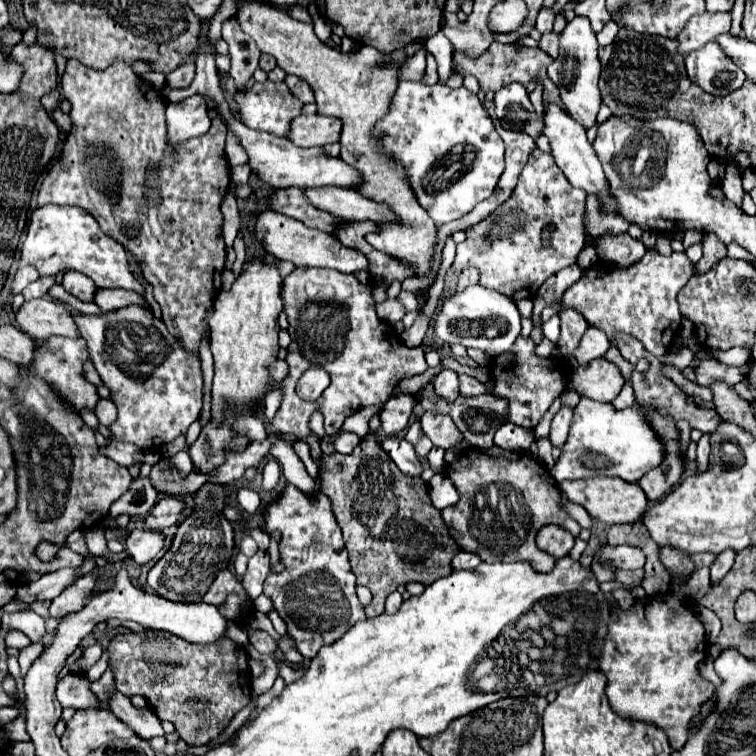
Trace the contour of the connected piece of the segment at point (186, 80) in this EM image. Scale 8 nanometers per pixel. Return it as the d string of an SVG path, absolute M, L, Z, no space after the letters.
M187 59L167 75L167 85L169 87L187 87L187 85L191 85L193 77L195 77L195 63L193 63L193 59Z

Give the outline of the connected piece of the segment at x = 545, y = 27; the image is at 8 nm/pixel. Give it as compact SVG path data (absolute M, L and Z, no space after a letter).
M542 8L537 16L535 27L541 34L551 32L554 20L553 8Z

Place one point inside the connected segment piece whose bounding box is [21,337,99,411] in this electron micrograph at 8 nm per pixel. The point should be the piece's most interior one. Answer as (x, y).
(60, 361)

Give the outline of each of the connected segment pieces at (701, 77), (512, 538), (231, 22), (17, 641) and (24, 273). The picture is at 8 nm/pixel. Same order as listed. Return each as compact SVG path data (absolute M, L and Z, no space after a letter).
M715 41L685 55L685 67L689 79L711 95L729 95L745 81L745 73L721 51L721 47L717 47Z
M493 447L493 451L465 449L453 465L445 467L445 475L451 477L459 501L441 511L443 523L461 551L471 551L485 563L527 561L535 571L551 571L557 559L537 549L537 531L549 523L561 525L573 535L581 531L561 507L561 491L555 479L525 453L505 451L501 447Z
M233 17L223 23L223 39L229 43L231 55L229 75L233 77L237 91L245 91L245 85L249 83L253 71L257 69L261 53L253 43L253 39L249 39L249 35L245 35L241 27L237 27L237 21Z
M11 631L9 635L7 635L7 647L17 647L17 649L23 649L23 647L27 647L31 641L23 635L23 633L17 633L17 631Z
M31 265L21 267L21 269L17 271L17 275L15 275L15 279L13 279L11 293L13 293L13 295L21 293L29 283L33 283L33 281L37 281L37 279L39 279L39 273L37 273L37 269L35 269L35 267L31 267Z

